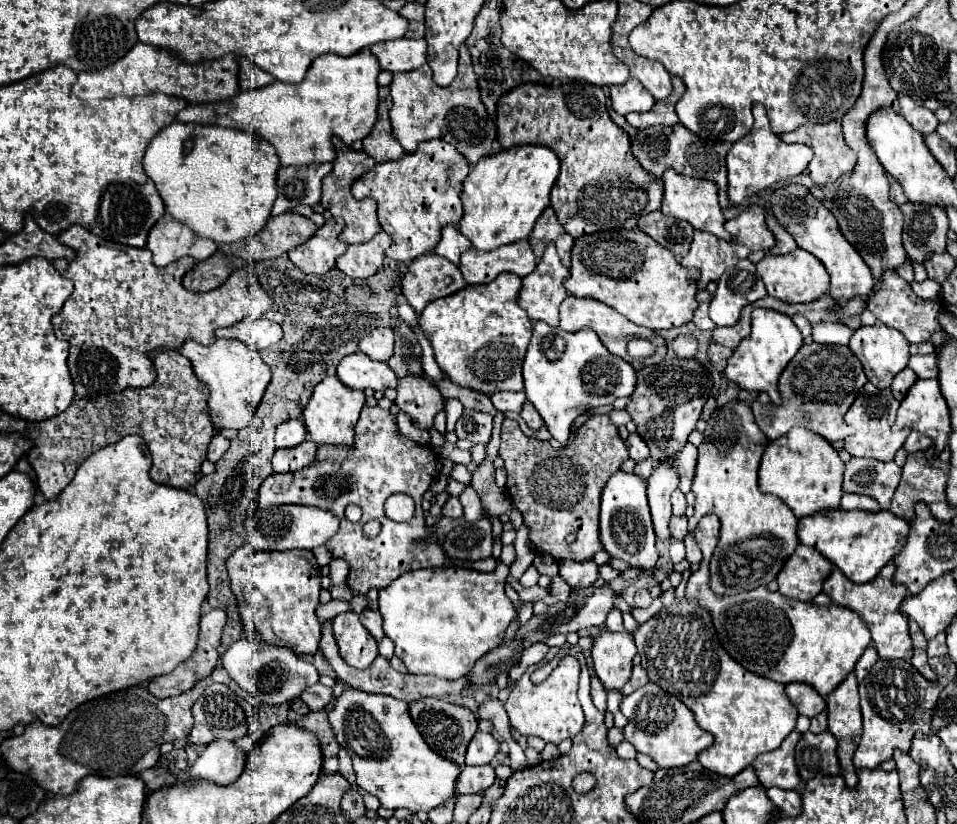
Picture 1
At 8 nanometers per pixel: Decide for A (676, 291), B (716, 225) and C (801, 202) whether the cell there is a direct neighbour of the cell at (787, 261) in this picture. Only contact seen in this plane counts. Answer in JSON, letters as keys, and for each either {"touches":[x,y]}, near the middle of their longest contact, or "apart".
{"A":"apart","B":"apart","C":{"touches":[819,261]}}

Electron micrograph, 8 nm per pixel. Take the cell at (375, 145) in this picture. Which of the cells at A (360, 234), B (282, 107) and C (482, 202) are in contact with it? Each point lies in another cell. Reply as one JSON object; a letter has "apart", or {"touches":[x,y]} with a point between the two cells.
{"A":{"touches":[370,155]},"B":{"touches":[376,114]},"C":"apart"}

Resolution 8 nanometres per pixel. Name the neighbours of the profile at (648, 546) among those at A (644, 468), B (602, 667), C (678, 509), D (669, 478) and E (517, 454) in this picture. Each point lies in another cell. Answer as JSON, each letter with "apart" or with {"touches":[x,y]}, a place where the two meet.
{"A":{"touches":[639,477]},"B":"apart","C":"apart","D":{"touches":[650,511]},"E":{"touches":[599,509]}}

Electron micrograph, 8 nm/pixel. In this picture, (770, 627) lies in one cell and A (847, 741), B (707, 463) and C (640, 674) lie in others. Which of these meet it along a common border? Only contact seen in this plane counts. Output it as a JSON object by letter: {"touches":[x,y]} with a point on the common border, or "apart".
{"A":{"touches":[839,684]},"B":{"touches":[718,534]},"C":"apart"}

